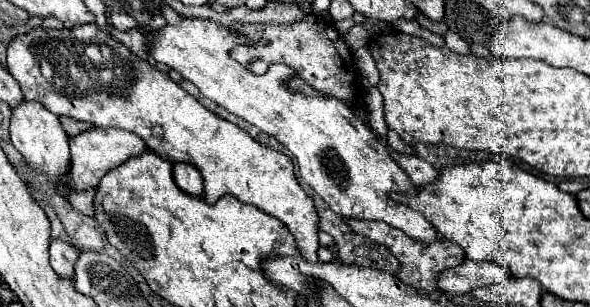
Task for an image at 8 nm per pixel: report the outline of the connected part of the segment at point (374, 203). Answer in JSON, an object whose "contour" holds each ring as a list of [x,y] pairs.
{"contour":[[[187,18],[179,26],[167,24],[157,30],[151,44],[151,56],[193,82],[205,98],[257,126],[261,132],[275,136],[297,158],[301,178],[329,204],[335,214],[343,218],[381,220],[423,242],[439,238],[423,214],[389,200],[389,192],[411,194],[415,186],[391,160],[377,136],[353,114],[345,114],[345,104],[341,100],[307,98],[285,90],[281,80],[287,78],[287,66],[281,64],[273,64],[263,76],[249,72],[227,54],[239,42],[243,42],[243,38],[227,26]]]}

